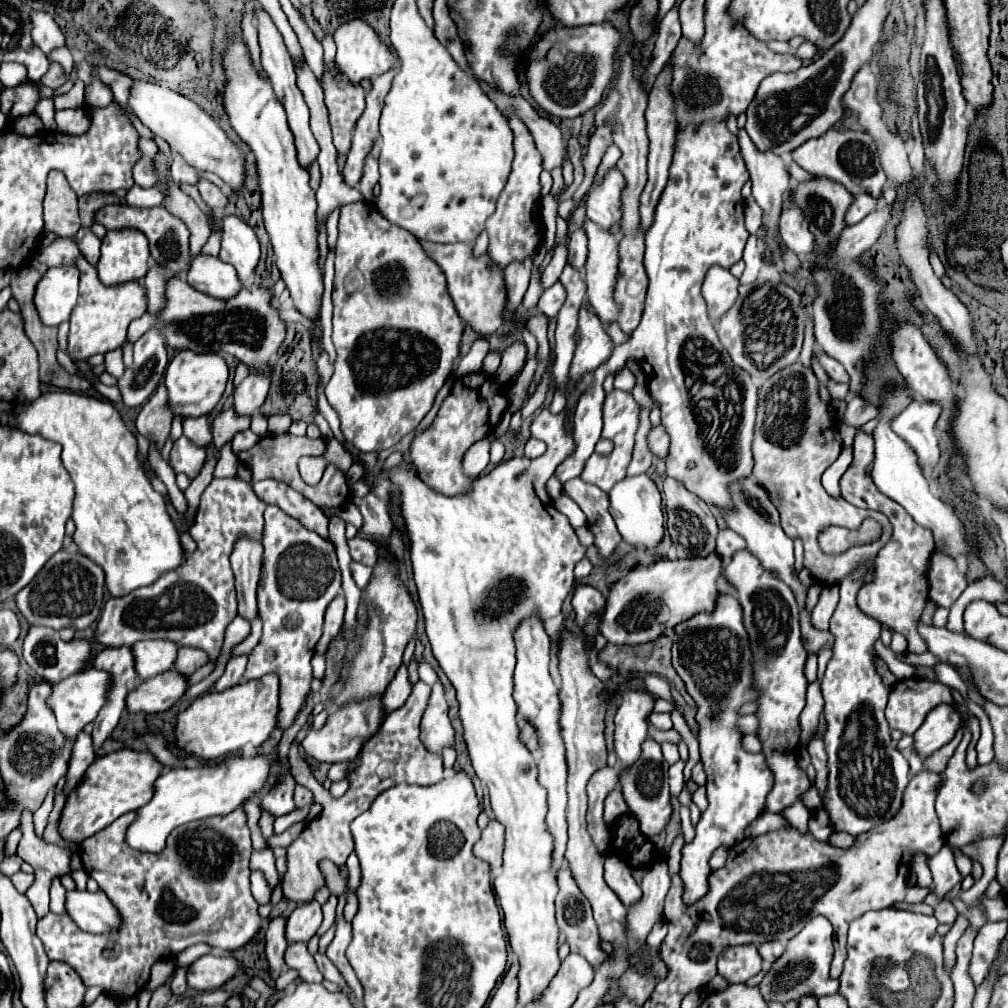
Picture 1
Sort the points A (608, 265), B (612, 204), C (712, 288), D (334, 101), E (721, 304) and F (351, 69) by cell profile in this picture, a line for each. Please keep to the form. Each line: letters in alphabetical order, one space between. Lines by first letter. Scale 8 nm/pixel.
A
B
C E
D
F

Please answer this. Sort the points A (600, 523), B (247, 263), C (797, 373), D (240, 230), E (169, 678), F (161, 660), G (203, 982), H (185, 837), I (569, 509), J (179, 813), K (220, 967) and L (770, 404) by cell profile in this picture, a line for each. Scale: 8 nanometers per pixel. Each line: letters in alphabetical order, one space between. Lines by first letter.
A
B D
C L
E
F
G K
H
I
J

